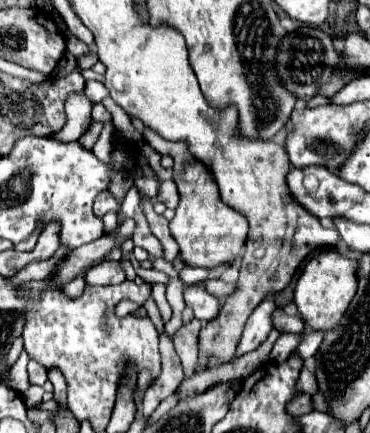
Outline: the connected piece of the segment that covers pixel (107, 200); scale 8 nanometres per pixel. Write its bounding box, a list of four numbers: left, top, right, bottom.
[94,190,120,218]

